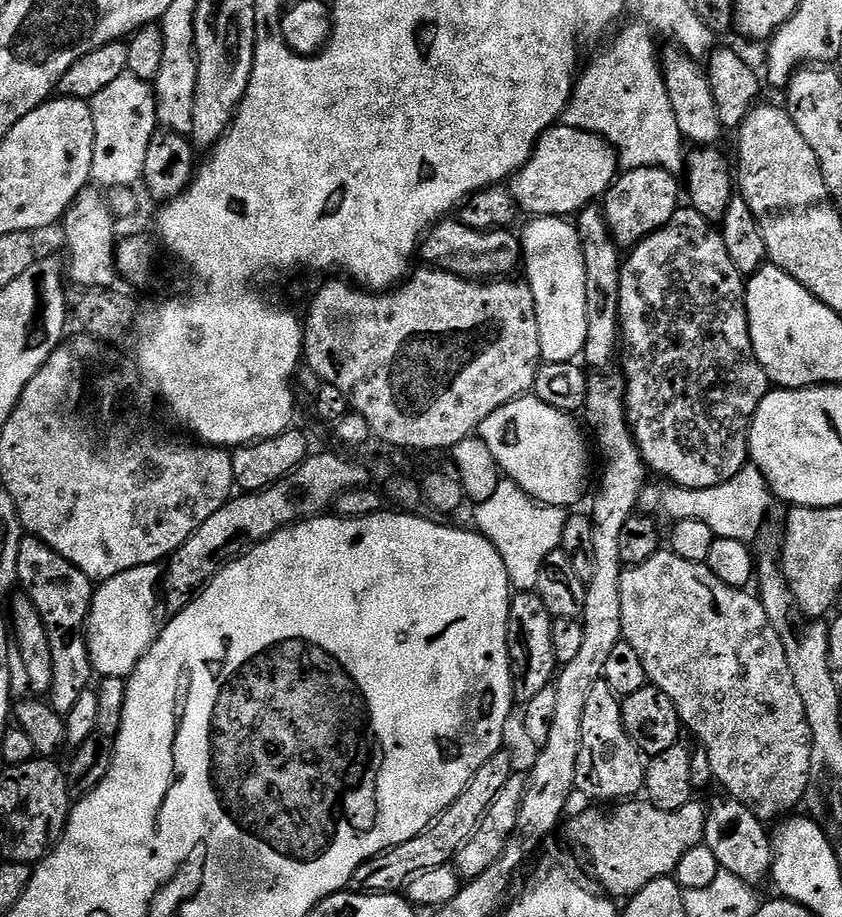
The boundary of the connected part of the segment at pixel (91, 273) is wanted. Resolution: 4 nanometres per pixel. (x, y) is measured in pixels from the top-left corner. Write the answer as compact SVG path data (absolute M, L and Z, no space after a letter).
M89 186L76 195L62 221L64 240L68 243L68 264L72 267L72 280L80 288L116 288L117 213L112 211L109 197L99 187Z

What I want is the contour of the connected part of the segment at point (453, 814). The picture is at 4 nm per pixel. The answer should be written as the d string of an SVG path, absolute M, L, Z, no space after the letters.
M508 750L496 752L494 758L490 758L476 771L463 794L425 832L410 838L410 842L402 842L402 846L394 846L388 852L362 862L362 866L358 866L358 870L354 870L352 875L351 891L396 894L419 872L425 872L443 864L451 865L460 847L476 833L490 806L494 806L494 798L502 794L502 786L510 782L512 775L514 775L514 768L512 768L511 754Z

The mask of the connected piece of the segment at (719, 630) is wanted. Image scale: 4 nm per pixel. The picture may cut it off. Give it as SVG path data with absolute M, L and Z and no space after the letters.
M659 550L644 564L625 567L620 574L620 589L622 590L622 637L634 646L642 658L642 666L646 666L649 681L655 687L662 689L676 704L680 712L680 722L697 736L699 747L706 750L713 768L715 783L725 788L731 799L749 808L755 816L765 822L776 822L800 804L800 799L808 792L808 783L812 780L812 760L814 764L814 749L812 746L812 727L806 714L806 706L802 706L802 694L798 694L798 686L794 686L794 674L790 670L790 662L786 654L784 638L770 622L764 605L760 603L751 591L743 588L726 586L708 569L707 563L695 564L686 562L686 558L678 558L671 550Z

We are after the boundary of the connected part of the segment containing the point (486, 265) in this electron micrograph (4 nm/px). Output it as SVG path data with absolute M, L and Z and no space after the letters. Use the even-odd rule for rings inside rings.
M445 218L433 224L426 239L418 249L418 256L425 265L441 268L467 280L487 282L497 278L508 278L522 264L522 240L515 231L479 232L466 226L459 218Z

